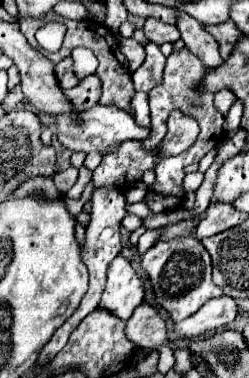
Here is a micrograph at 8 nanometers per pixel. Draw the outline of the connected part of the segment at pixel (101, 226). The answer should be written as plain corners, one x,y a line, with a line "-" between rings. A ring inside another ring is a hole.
95,188
91,202
93,202
91,222
89,222
89,228
87,228
87,234
85,234
85,246
83,246
83,250
81,250
81,260
83,260
83,264
85,264
87,270
89,270
89,290
87,290
87,294
83,296
79,308
73,312
73,316
53,334
53,338
49,340
49,344
45,344
45,348
41,350
39,360
53,360
53,358
57,356
57,352
67,344
67,340
69,340
71,332
77,328
77,324
79,324
89,312
93,312
93,308
99,306
101,294
103,294
103,290
105,290
107,266
109,266
109,262
111,262
111,260
119,254
119,250
121,250
121,234
119,234
119,230
121,230
121,220
123,220
123,216
127,214
127,212
125,212
125,204
127,204
127,202
125,202
123,192
117,192
117,188
109,188
109,192
105,192
105,188

